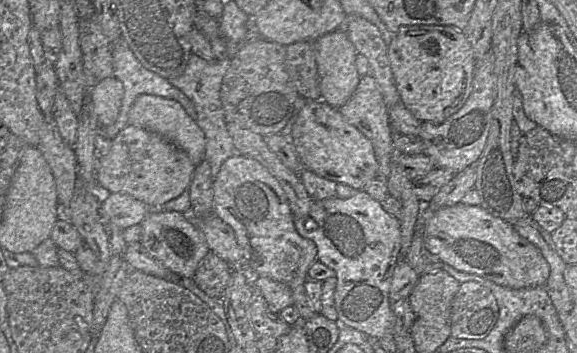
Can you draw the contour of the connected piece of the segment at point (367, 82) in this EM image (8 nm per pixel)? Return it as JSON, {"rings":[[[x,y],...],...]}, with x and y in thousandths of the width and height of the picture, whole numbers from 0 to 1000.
{"rings":[[[641,210],[626,215],[610,272],[586,312],[605,351],[617,360],[643,399],[657,467],[653,496],[671,510],[676,493],[676,453],[681,431],[679,365],[674,340],[674,306],[646,215]]]}

